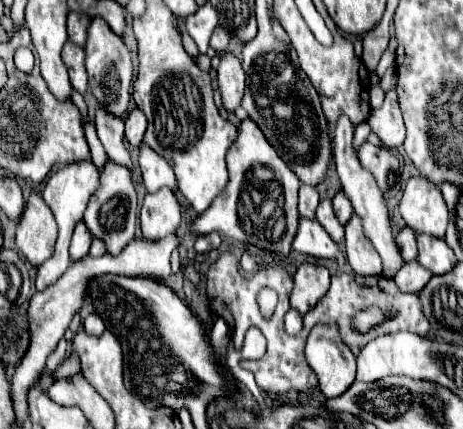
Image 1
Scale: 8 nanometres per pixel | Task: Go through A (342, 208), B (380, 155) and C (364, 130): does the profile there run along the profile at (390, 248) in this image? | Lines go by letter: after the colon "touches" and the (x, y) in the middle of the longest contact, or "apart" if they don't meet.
A: touches (349, 200)
B: touches (370, 173)
C: touches (353, 139)

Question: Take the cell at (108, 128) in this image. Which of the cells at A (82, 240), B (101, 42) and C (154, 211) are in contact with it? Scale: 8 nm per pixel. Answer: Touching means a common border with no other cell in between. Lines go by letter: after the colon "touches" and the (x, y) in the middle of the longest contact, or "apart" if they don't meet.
A: apart
B: touches (109, 113)
C: apart

